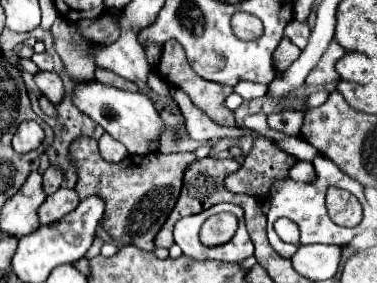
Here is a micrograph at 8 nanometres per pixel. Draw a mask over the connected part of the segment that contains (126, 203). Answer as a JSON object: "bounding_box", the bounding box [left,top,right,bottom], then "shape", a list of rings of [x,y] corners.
{"bounding_box":[69,137,195,251],"shape":[[[79,137],[71,143],[69,157],[77,169],[75,191],[81,199],[101,197],[105,201],[105,213],[101,219],[103,229],[119,245],[133,245],[143,251],[155,251],[155,235],[161,231],[165,219],[175,207],[181,191],[181,179],[185,167],[195,161],[193,153],[149,153],[145,157],[127,155],[121,163],[109,163],[99,155],[97,141],[91,137]]]}

